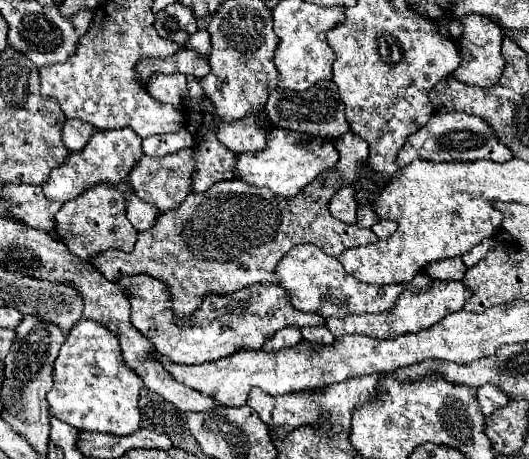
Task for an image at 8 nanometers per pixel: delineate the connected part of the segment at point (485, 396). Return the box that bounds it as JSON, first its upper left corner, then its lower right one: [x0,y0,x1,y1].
[476,384,508,416]

